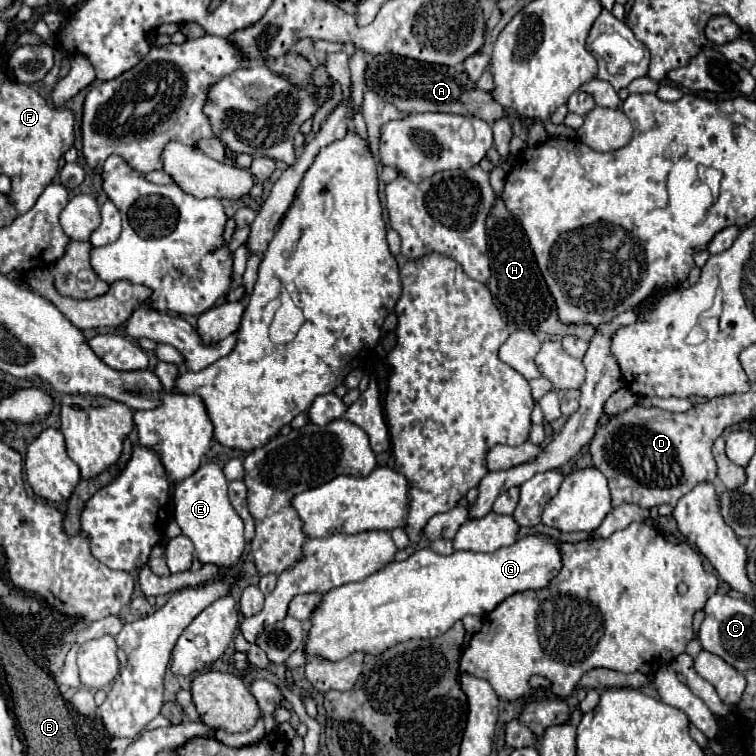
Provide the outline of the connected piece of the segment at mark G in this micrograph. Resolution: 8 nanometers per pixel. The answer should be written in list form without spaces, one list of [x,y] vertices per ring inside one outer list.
[[[538,532],[538,534],[522,536],[512,546],[498,548],[492,554],[456,550],[450,556],[442,556],[432,552],[430,548],[416,550],[404,562],[392,562],[362,582],[344,584],[324,594],[322,604],[310,618],[312,628],[304,642],[306,652],[336,662],[356,650],[362,650],[366,654],[380,654],[398,642],[406,642],[412,638],[436,638],[446,630],[450,630],[452,624],[462,620],[466,614],[486,616],[500,602],[504,602],[508,596],[516,592],[546,588],[548,582],[556,578],[558,572],[562,570],[560,544],[562,544],[560,538]]]

